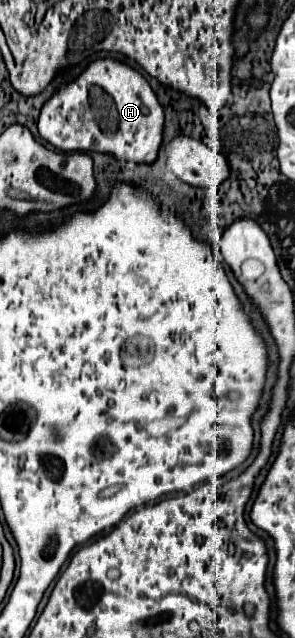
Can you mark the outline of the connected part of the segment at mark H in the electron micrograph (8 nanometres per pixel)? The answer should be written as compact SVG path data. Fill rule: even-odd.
M99 58L71 82L61 84L43 104L39 114L39 134L63 152L109 152L119 160L153 162L163 134L163 108L149 82L129 64ZM91 88L101 88L101 96L89 98Z

